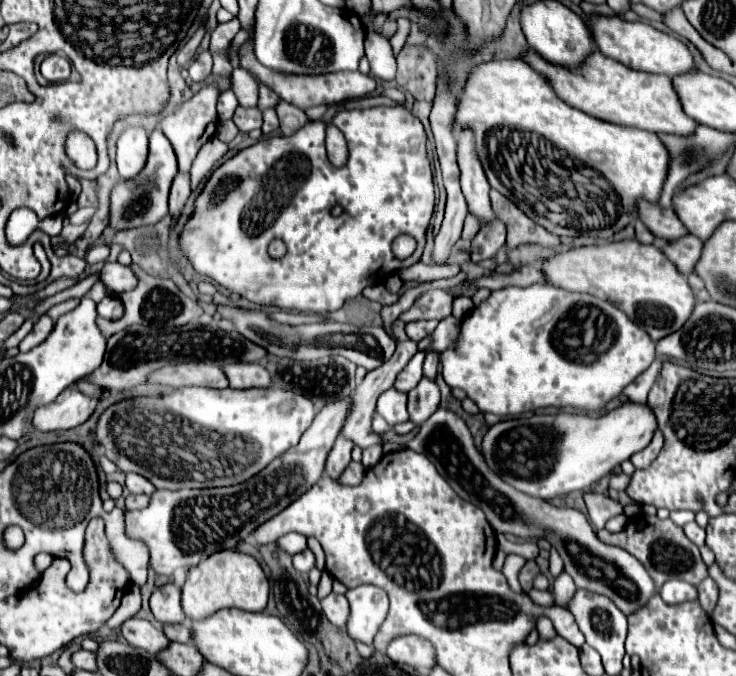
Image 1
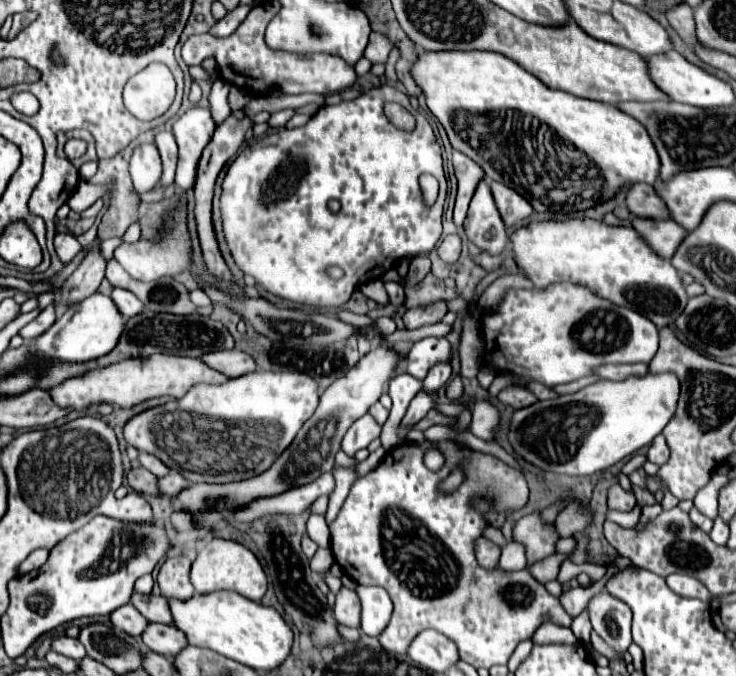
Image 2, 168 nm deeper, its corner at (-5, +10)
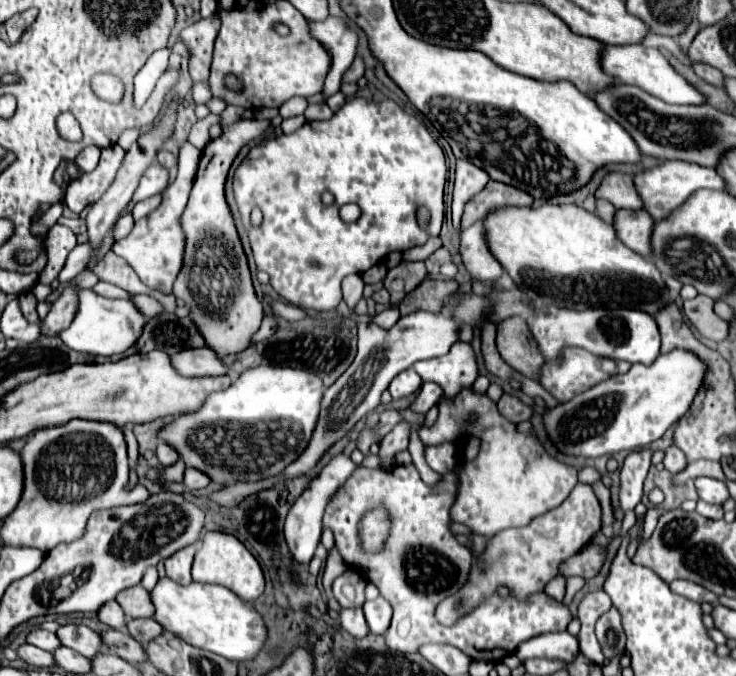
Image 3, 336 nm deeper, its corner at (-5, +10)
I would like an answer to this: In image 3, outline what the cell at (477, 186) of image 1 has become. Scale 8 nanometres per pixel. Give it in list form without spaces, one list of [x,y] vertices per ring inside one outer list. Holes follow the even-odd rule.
[[[477,220],[461,234],[461,258],[469,274],[477,280],[497,280],[503,274],[503,266],[489,250],[483,220]]]

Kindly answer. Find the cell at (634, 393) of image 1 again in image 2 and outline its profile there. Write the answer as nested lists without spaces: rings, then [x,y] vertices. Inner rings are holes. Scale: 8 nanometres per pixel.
[[[609,364],[593,370],[595,376],[605,380],[625,380],[633,374],[647,374],[647,364]]]

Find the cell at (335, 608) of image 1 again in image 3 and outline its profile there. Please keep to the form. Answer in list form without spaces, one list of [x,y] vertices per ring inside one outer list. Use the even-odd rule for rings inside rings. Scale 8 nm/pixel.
[[[341,608],[339,622],[341,622],[343,630],[347,630],[353,638],[363,638],[369,632],[361,608]]]

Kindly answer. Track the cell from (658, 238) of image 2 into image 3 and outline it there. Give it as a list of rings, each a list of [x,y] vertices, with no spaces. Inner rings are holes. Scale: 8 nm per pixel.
[[[619,210],[615,214],[613,226],[625,246],[641,254],[643,258],[653,256],[651,234],[653,234],[655,220],[649,214],[645,214],[645,210]]]

